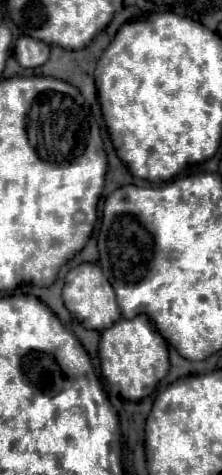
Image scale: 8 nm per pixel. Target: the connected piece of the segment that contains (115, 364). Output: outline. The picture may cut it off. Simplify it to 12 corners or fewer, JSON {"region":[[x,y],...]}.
{"region":[[146,314],[100,337],[100,370],[124,400],[150,396],[170,368]]}

